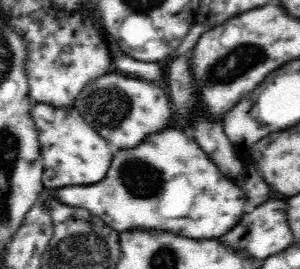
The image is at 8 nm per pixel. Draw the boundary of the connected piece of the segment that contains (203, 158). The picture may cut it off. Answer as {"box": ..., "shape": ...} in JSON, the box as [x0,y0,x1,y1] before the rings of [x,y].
{"box":[54,128,246,238],"shape":[[[180,128],[167,129],[158,135],[153,135],[138,148],[115,151],[109,174],[102,179],[102,182],[55,189],[54,196],[62,203],[86,208],[117,232],[146,227],[146,229],[168,229],[175,234],[186,232],[186,236],[198,236],[198,238],[206,236],[218,238],[230,232],[242,220],[246,206],[246,194],[242,192],[242,188],[226,174],[222,174],[206,150]]]}

